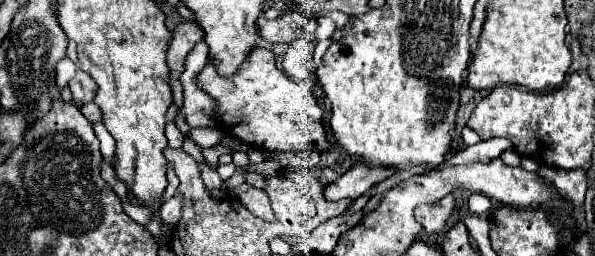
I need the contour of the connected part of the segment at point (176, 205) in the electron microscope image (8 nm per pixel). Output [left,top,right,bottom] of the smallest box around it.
[160,196,180,228]

